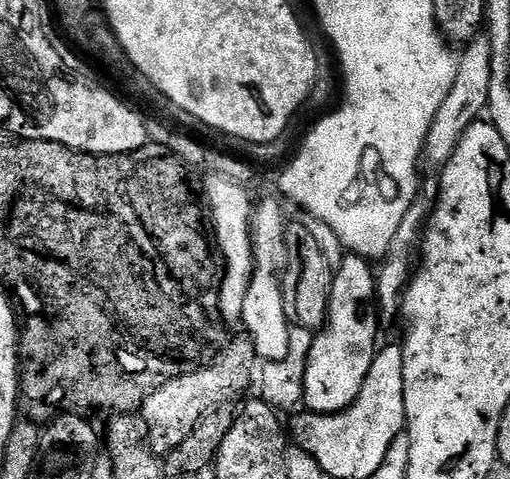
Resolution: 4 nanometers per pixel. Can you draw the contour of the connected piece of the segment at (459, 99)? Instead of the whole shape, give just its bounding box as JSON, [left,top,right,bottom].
[422,35,491,167]

